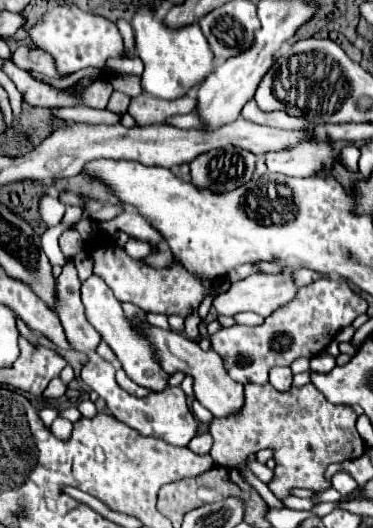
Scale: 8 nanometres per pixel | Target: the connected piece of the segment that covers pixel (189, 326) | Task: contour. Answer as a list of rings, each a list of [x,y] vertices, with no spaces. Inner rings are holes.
[[[194,312],[192,316],[188,316],[186,318],[186,334],[188,334],[188,338],[190,340],[194,340],[194,342],[198,342],[200,340],[200,334],[198,334],[198,322],[200,322],[200,318],[198,318],[198,312]]]

